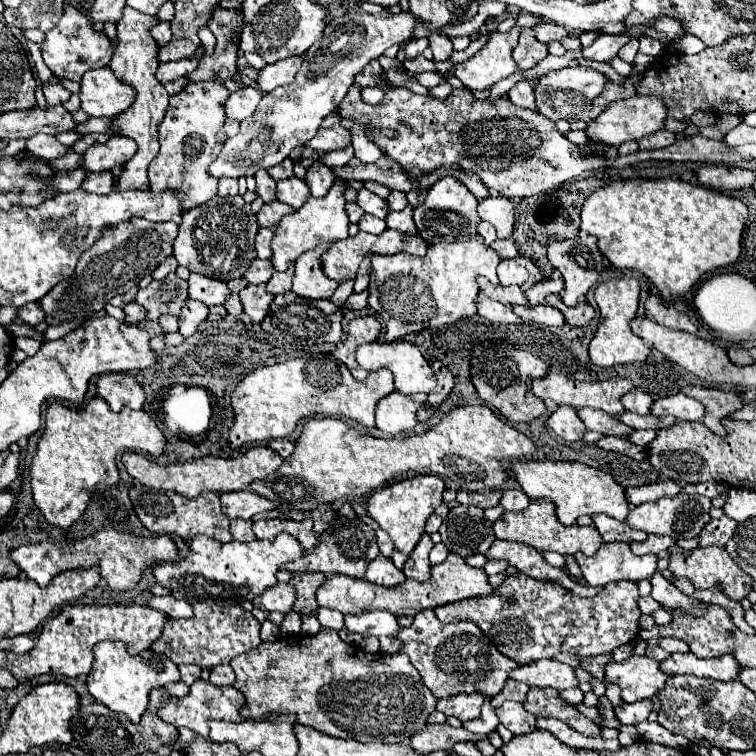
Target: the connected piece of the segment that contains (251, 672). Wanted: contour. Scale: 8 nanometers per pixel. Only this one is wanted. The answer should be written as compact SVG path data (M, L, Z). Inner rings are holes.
M322 628L322 630L320 630L318 634L314 634L314 636L302 636L302 634L296 634L296 636L284 636L284 638L276 640L276 642L262 642L260 646L252 648L250 652L236 656L236 658L230 662L230 666L232 666L234 672L236 672L236 682L234 682L234 686L236 686L236 688L244 694L244 698L246 698L244 706L240 708L240 716L242 716L242 718L254 718L254 720L260 720L262 716L272 714L272 712L296 714L296 720L298 720L300 724L310 726L310 728L314 728L314 730L318 730L318 732L324 732L324 734L328 734L328 736L334 736L334 738L344 738L344 740L358 740L358 742L388 742L388 744L410 742L410 736L412 736L416 730L424 728L428 714L436 708L436 702L438 702L438 700L434 698L434 694L422 684L418 670L410 664L410 660L408 660L406 654L368 654L368 652L364 652L360 646L346 644L344 640L340 640L338 632L326 630L326 628Z

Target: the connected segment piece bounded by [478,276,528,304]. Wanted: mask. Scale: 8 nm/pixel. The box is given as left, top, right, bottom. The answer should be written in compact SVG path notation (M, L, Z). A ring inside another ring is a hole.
M478 276L478 286L480 286L480 292L484 292L488 298L494 298L498 302L504 302L504 304L528 304L524 292L518 286L506 286L506 288L504 286L494 286L484 276Z

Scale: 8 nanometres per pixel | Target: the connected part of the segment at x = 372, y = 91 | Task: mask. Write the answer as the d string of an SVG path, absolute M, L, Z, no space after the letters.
M367 87L362 90L362 99L371 105L377 104L382 100L384 92L379 88Z

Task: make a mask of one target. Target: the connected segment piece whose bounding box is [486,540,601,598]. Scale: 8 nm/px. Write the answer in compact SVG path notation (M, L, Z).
M496 540L488 552L486 558L492 560L506 560L508 564L512 564L514 568L518 568L518 572L528 574L532 578L540 578L540 580L552 580L552 582L560 582L560 584L568 588L574 595L590 598L594 597L600 590L600 587L583 586L579 582L562 570L546 564L546 560L540 556L540 552L536 552L532 546L520 544L520 542L508 542L508 540Z

